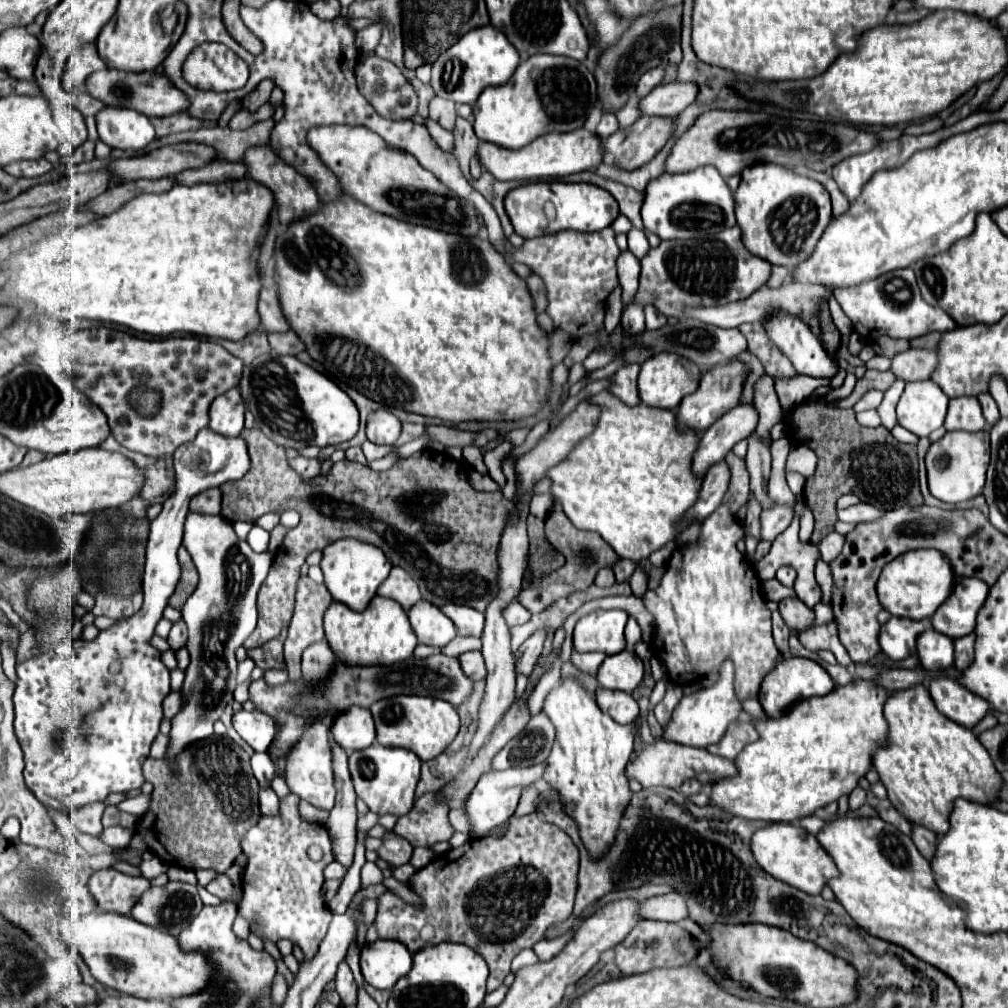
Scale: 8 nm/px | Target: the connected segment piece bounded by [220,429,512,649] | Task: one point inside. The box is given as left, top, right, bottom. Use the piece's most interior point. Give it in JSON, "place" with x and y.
{"place":[422,513]}

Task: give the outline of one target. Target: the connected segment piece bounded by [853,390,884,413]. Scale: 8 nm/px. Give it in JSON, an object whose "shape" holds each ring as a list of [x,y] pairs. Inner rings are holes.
{"shape":[[[870,390],[854,405],[853,409],[856,413],[865,411],[866,409],[876,409],[882,402],[883,397],[883,392]]]}

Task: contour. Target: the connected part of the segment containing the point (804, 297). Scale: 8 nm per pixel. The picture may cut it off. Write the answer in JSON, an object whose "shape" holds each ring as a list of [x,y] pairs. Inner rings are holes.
{"shape":[[[786,281],[778,289],[770,289],[770,287],[764,285],[760,291],[752,293],[748,299],[734,301],[734,303],[728,303],[728,305],[722,305],[722,307],[700,307],[700,309],[688,307],[686,317],[692,317],[692,319],[704,321],[704,323],[712,323],[712,325],[718,325],[718,327],[738,327],[742,323],[752,323],[752,321],[762,323],[762,321],[766,321],[768,317],[772,317],[776,313],[786,313],[786,315],[794,315],[794,317],[802,319],[810,327],[810,331],[818,337],[818,341],[822,343],[822,331],[820,331],[820,323],[818,323],[818,313],[820,313],[820,305],[828,303],[830,295],[832,295],[830,287],[824,287],[824,285]]]}

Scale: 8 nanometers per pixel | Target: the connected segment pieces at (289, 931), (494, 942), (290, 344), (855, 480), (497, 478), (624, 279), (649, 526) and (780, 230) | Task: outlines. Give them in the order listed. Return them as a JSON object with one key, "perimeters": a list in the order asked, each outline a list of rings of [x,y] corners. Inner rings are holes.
{"perimeters":[[[[288,795],[280,803],[280,815],[262,817],[256,827],[252,827],[242,839],[242,851],[248,855],[248,865],[244,871],[244,899],[238,905],[238,913],[242,913],[250,923],[252,917],[258,915],[264,923],[264,935],[270,941],[290,939],[300,945],[304,959],[302,963],[310,963],[322,943],[332,913],[322,903],[320,889],[324,883],[322,871],[328,863],[334,861],[328,831],[318,823],[308,823],[298,815],[298,797]],[[320,845],[324,849],[322,861],[308,859],[308,847]]],[[[536,811],[520,819],[512,817],[508,819],[508,831],[504,837],[472,839],[462,847],[450,849],[450,853],[434,857],[424,869],[412,875],[408,887],[414,889],[424,899],[424,909],[414,909],[406,905],[392,891],[378,897],[380,901],[376,915],[378,937],[400,941],[412,953],[420,951],[424,945],[436,945],[442,941],[464,943],[486,959],[490,967],[488,991],[494,991],[510,973],[510,961],[516,957],[516,953],[540,941],[550,925],[562,923],[572,915],[576,875],[578,847],[562,829],[544,821]]],[[[294,331],[270,333],[268,341],[270,341],[272,351],[278,353],[278,355],[298,355],[298,353],[302,353],[306,349],[304,343],[298,339],[298,335]]],[[[808,401],[808,403],[798,405],[792,411],[792,415],[786,419],[786,425],[788,425],[788,433],[792,433],[798,443],[806,443],[818,455],[818,467],[816,467],[814,477],[808,479],[808,497],[806,497],[806,505],[810,507],[814,521],[816,521],[814,533],[810,539],[812,545],[818,545],[828,533],[834,531],[834,525],[838,521],[836,501],[844,493],[856,493],[864,503],[870,503],[884,511],[892,511],[892,509],[898,509],[904,505],[922,505],[924,503],[924,497],[918,487],[916,445],[898,443],[888,429],[862,427],[862,425],[858,425],[852,409],[842,411],[842,409],[832,407],[832,403],[822,403],[822,401]]],[[[503,442],[492,451],[483,455],[484,463],[488,469],[488,474],[501,487],[506,484],[506,478],[502,471],[502,461],[504,456],[513,448],[510,442]]],[[[630,251],[620,253],[620,257],[618,257],[618,279],[620,279],[620,287],[622,287],[622,309],[636,295],[638,277],[640,277],[640,261]]],[[[608,391],[590,397],[590,401],[602,407],[594,433],[582,439],[582,443],[562,463],[552,467],[546,477],[552,479],[552,497],[562,503],[566,517],[578,529],[596,531],[622,559],[638,563],[662,549],[668,541],[674,541],[678,523],[688,523],[686,513],[698,501],[702,487],[702,477],[692,471],[692,455],[698,449],[700,437],[696,431],[678,431],[674,411],[646,407],[644,403],[628,407]]],[[[774,163],[750,165],[734,193],[736,221],[742,229],[742,243],[756,257],[782,267],[796,267],[806,261],[832,219],[828,191],[808,177],[800,177]]]]}

